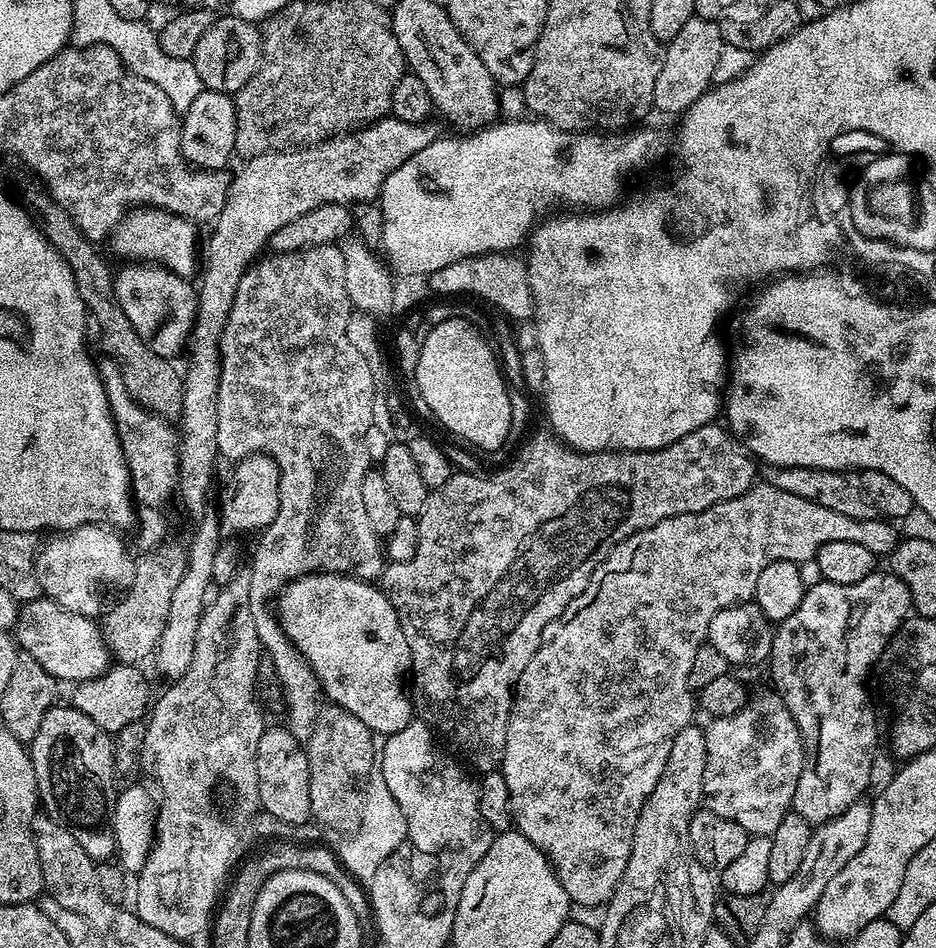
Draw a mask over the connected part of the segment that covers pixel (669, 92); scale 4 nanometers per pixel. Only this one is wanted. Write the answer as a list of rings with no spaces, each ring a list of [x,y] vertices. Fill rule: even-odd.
[[[695,15],[682,26],[682,30],[673,40],[667,41],[660,57],[658,82],[654,82],[652,107],[658,113],[676,112],[683,114],[696,102],[703,92],[709,91],[714,84],[714,68],[718,63],[718,54],[724,46],[719,23],[715,20],[703,20]]]

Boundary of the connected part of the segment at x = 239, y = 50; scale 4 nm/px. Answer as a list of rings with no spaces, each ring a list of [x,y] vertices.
[[[227,14],[213,19],[210,30],[202,34],[201,41],[194,48],[191,62],[194,70],[198,70],[201,85],[209,92],[226,92],[235,94],[254,78],[260,69],[260,60],[264,51],[260,45],[260,28],[253,21],[243,20],[235,14]]]

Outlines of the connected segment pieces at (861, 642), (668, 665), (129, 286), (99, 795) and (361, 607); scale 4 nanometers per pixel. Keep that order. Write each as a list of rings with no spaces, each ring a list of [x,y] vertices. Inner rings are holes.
[[[873,570],[862,582],[850,582],[849,584],[839,584],[829,580],[819,579],[816,584],[810,584],[805,587],[802,602],[798,602],[798,610],[790,614],[790,618],[779,621],[775,625],[772,633],[772,655],[770,665],[772,664],[772,680],[775,691],[779,692],[784,705],[790,710],[790,714],[796,720],[796,729],[800,731],[800,739],[804,750],[804,765],[800,767],[798,782],[794,786],[794,798],[792,799],[791,811],[796,812],[810,825],[817,826],[826,823],[827,820],[834,819],[835,816],[842,815],[846,809],[857,803],[861,799],[863,792],[869,791],[871,760],[874,752],[877,751],[876,745],[876,716],[872,713],[872,704],[868,701],[868,692],[864,689],[864,679],[873,671],[874,665],[879,660],[880,655],[886,650],[887,644],[893,636],[901,631],[900,623],[907,618],[908,612],[913,611],[910,590],[891,571]]]
[[[756,482],[738,498],[724,500],[701,512],[687,512],[674,518],[666,518],[646,530],[633,532],[631,536],[627,536],[592,572],[592,577],[588,579],[582,594],[578,594],[578,598],[574,598],[570,606],[562,610],[559,618],[544,627],[536,653],[530,658],[530,662],[526,662],[526,670],[522,670],[520,681],[514,689],[512,713],[508,716],[504,757],[498,771],[506,778],[506,787],[510,790],[510,810],[515,831],[530,838],[530,842],[534,842],[534,846],[542,850],[542,854],[556,871],[558,882],[562,882],[562,890],[566,890],[571,903],[582,903],[585,906],[607,905],[612,898],[612,891],[618,886],[626,870],[626,862],[630,862],[634,830],[642,814],[642,806],[650,798],[654,786],[658,786],[662,770],[666,770],[670,746],[674,746],[678,730],[693,723],[694,692],[688,687],[690,662],[700,645],[705,643],[714,614],[726,610],[732,604],[751,601],[756,594],[758,574],[762,574],[762,570],[770,562],[811,560],[819,548],[826,546],[826,542],[858,542],[866,546],[866,550],[875,552],[877,557],[884,558],[897,546],[898,528],[895,523],[884,518],[855,520],[846,514],[838,514],[838,510],[826,510],[826,506],[818,506],[818,502],[798,498],[798,494],[786,494],[786,490],[778,490],[778,486],[773,484]]]
[[[128,262],[114,276],[114,299],[126,314],[130,326],[138,338],[148,345],[154,354],[176,358],[185,349],[186,341],[196,321],[197,289],[191,279],[178,276],[169,268],[147,262]]]
[[[54,706],[42,718],[42,726],[30,745],[30,755],[34,774],[36,775],[36,795],[45,813],[51,814],[59,823],[68,829],[70,834],[86,850],[86,854],[97,862],[107,861],[115,853],[116,838],[108,823],[110,820],[110,796],[108,791],[112,788],[113,762],[112,739],[113,737],[102,731],[86,714],[82,714],[71,706]]]
[[[317,572],[293,580],[282,599],[282,631],[316,675],[321,693],[327,699],[329,696],[335,707],[345,708],[373,734],[381,732],[384,738],[413,720],[414,705],[406,691],[410,646],[394,606],[375,583],[347,574]]]

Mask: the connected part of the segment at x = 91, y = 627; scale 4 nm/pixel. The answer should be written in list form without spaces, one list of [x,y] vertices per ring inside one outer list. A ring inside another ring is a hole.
[[[52,598],[27,601],[19,609],[14,625],[14,639],[23,651],[28,652],[57,681],[92,680],[109,667],[110,653],[95,619],[68,612]]]

